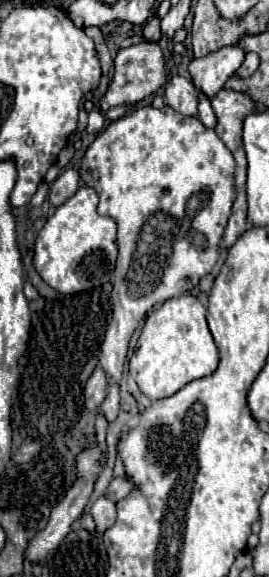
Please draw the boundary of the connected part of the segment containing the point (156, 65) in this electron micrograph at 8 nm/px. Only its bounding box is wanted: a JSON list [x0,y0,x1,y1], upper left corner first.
[99,43,167,113]

